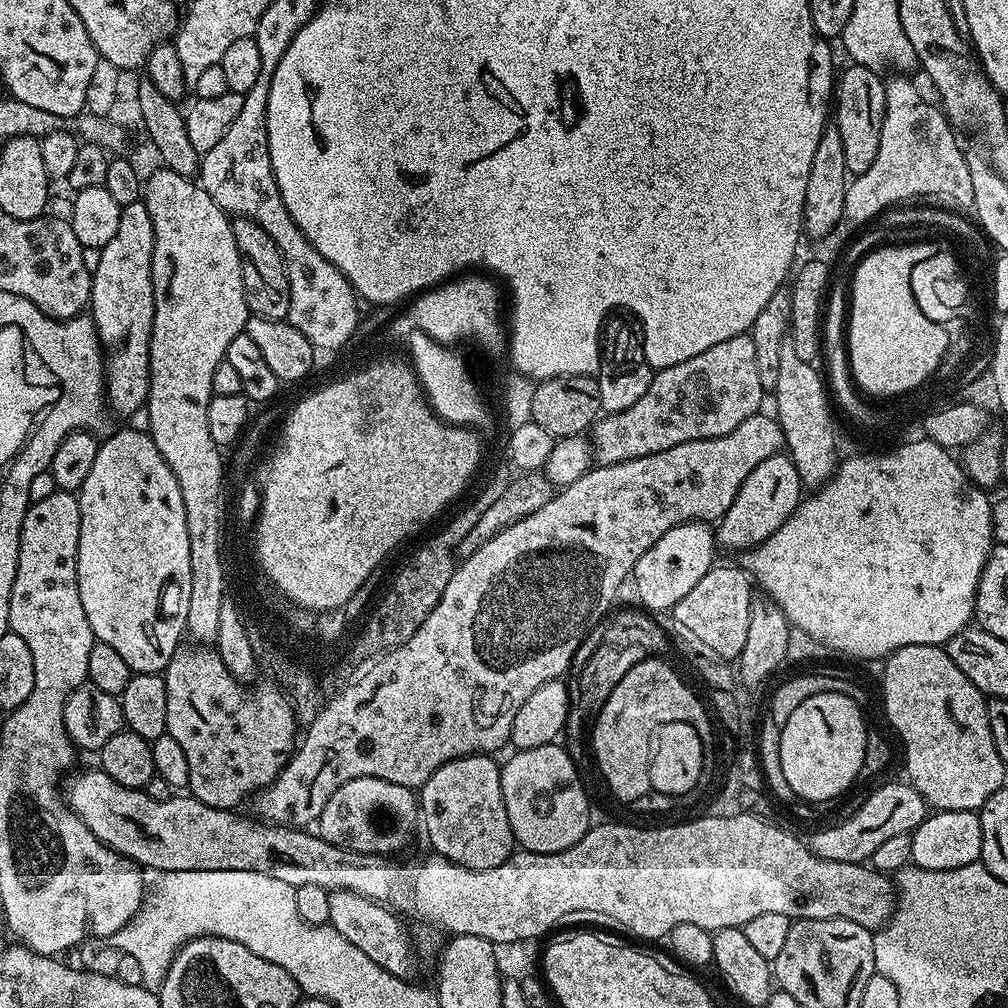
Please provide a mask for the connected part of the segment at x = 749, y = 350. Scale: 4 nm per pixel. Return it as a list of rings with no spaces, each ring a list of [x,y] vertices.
[[[751,335],[726,338],[726,342],[718,342],[718,346],[710,346],[710,350],[694,354],[694,358],[686,358],[686,362],[678,362],[678,366],[659,369],[653,375],[650,390],[646,390],[634,406],[601,415],[590,429],[590,452],[597,465],[617,464],[670,450],[670,446],[678,446],[682,442],[710,440],[714,436],[730,434],[730,430],[742,426],[746,418],[761,411],[760,403],[764,398],[766,391],[758,378],[757,351],[754,350]]]

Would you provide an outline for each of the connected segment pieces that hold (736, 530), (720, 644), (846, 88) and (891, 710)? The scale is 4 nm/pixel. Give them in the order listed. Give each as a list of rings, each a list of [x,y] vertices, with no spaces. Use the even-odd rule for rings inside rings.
[[[777,454],[766,458],[766,462],[758,462],[754,470],[750,470],[750,478],[742,482],[742,490],[734,498],[730,510],[720,517],[715,525],[715,543],[722,549],[729,548],[732,552],[751,550],[761,544],[778,526],[794,514],[802,499],[800,475],[792,457],[787,454]]]
[[[732,564],[713,566],[695,583],[694,588],[670,609],[676,621],[675,637],[705,661],[739,661],[750,629],[754,599],[754,580],[747,571]],[[745,572],[745,573],[744,573]]]
[[[849,63],[844,73],[839,73],[834,88],[834,121],[842,136],[846,166],[852,176],[860,176],[878,158],[878,146],[882,142],[882,122],[886,110],[885,81],[881,73],[861,64]]]
[[[902,646],[883,661],[884,664],[884,712],[894,731],[904,743],[904,764],[908,767],[907,779],[922,794],[929,809],[938,812],[966,810],[976,812],[998,789],[1005,787],[1006,765],[998,758],[994,746],[994,734],[990,734],[988,700],[984,693],[954,666],[943,647]]]

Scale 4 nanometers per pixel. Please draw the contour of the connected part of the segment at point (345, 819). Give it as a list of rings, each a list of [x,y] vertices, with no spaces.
[[[367,776],[354,778],[330,794],[318,821],[318,834],[326,842],[352,852],[400,854],[396,852],[411,842],[420,823],[420,801],[413,789]]]

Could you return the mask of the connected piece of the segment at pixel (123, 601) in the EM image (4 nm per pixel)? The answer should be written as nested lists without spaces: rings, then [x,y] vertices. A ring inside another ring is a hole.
[[[124,428],[121,432],[116,432],[113,436],[108,436],[105,440],[99,441],[96,453],[94,454],[94,466],[90,466],[90,474],[86,474],[86,482],[82,482],[78,493],[80,502],[80,533],[78,534],[78,558],[76,559],[76,581],[78,582],[78,598],[82,598],[82,610],[86,610],[86,619],[90,622],[90,630],[96,636],[97,641],[106,646],[110,646],[113,650],[118,650],[119,656],[124,659],[126,666],[130,666],[133,673],[137,672],[154,672],[163,673],[168,667],[170,658],[181,647],[182,641],[185,639],[186,629],[188,626],[188,611],[190,610],[190,534],[186,534],[186,506],[182,506],[182,490],[178,486],[178,478],[174,478],[174,470],[170,470],[170,466],[166,466],[166,458],[162,458],[162,454],[158,454],[158,446],[154,446],[152,437],[147,431],[136,428]]]

